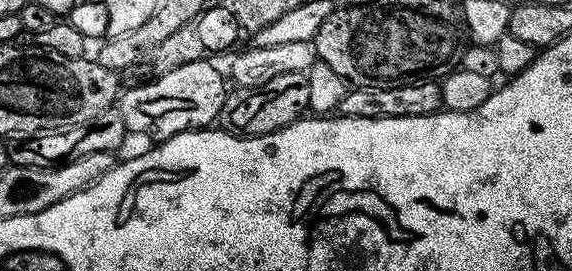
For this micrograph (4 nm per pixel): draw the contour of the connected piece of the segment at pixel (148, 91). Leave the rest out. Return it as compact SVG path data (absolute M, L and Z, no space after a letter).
M211 60L181 64L165 76L144 81L144 86L124 89L117 99L117 109L132 135L144 134L151 140L171 138L186 130L202 130L216 121L223 107L225 89L216 63Z

